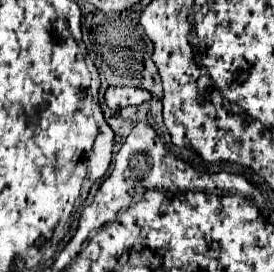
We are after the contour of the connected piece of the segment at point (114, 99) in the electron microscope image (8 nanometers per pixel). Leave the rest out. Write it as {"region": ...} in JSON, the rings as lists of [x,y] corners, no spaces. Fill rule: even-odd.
{"region":[[[109,87],[105,103],[109,109],[123,109],[127,105],[141,105],[151,99],[151,93],[139,87]]]}

